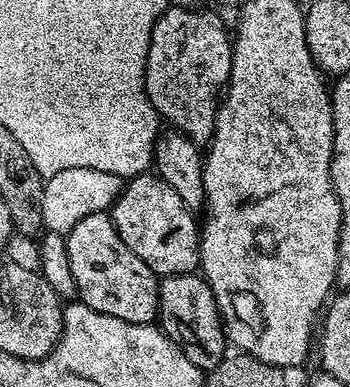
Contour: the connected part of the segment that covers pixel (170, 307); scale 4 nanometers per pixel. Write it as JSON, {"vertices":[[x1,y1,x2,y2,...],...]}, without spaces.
{"vertices":[[196,272,162,277,159,281,157,321,165,336,180,347,202,371,210,371,227,356,227,338,221,312,217,310,215,295,204,276]]}

